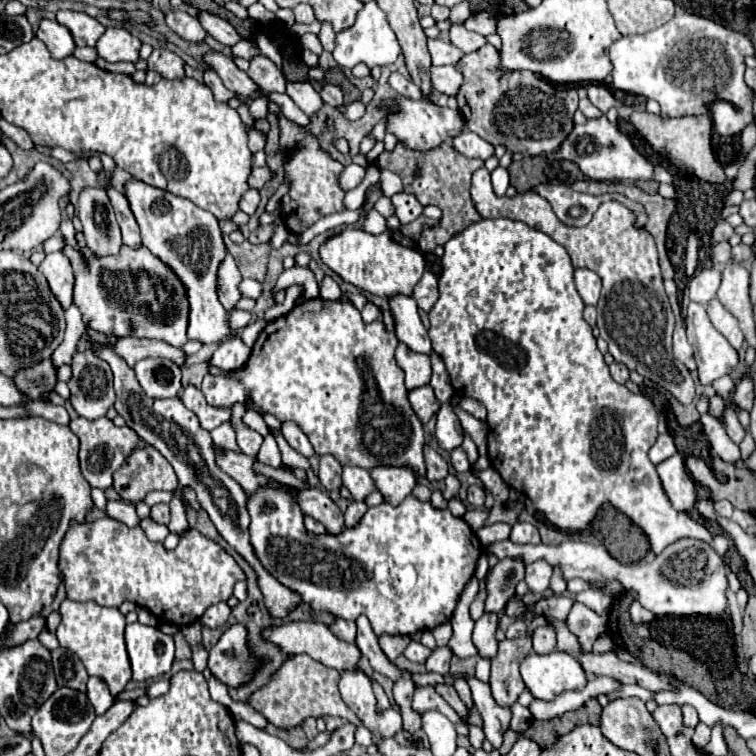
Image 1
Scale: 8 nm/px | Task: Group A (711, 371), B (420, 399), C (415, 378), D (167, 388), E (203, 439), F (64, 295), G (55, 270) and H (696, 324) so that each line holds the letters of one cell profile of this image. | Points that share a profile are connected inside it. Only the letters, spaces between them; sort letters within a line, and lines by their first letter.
A H
B
C
D
E
F G

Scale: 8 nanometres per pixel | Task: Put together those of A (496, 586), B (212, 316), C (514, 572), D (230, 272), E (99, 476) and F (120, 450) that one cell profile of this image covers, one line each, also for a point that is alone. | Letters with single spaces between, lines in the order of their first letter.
A C
B
D
E F

